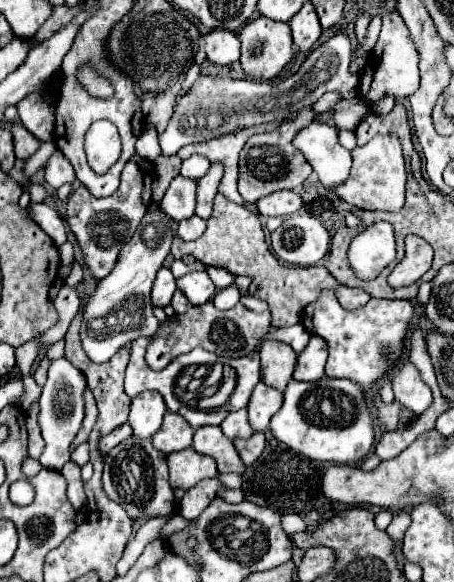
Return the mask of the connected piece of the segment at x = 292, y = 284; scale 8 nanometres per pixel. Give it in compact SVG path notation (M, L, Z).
M217 193L217 197L215 197L213 215L209 217L207 231L191 243L185 243L179 237L175 237L171 253L175 259L181 259L185 253L193 253L195 259L201 261L203 265L223 267L233 275L249 275L251 277L249 294L255 295L259 299L265 299L269 303L269 309L273 315L273 327L295 325L301 319L303 309L309 303L313 303L319 297L319 293L325 289L333 291L337 301L345 309L363 307L371 299L371 295L367 291L357 289L357 287L347 287L347 285L341 285L339 281L335 281L333 275L323 265L299 267L299 269L297 267L285 267L269 251L269 245L265 241L265 233L263 233L259 217L255 213L251 213L245 205L237 205L237 203L227 201L221 193Z

